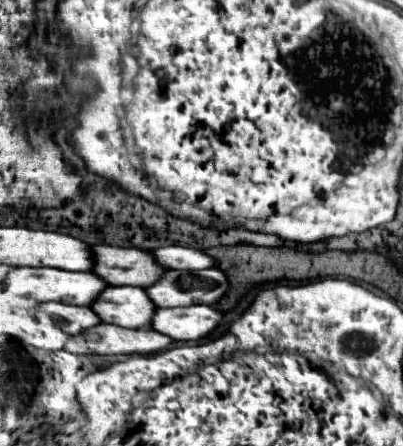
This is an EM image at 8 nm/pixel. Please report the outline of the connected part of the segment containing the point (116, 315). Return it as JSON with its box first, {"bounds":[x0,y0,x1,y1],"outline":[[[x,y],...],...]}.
{"bounds":[92,286,156,328],"outline":[[[112,286],[92,304],[92,310],[106,324],[116,324],[124,328],[150,328],[152,314],[156,306],[148,302],[144,288],[136,286]]]}

